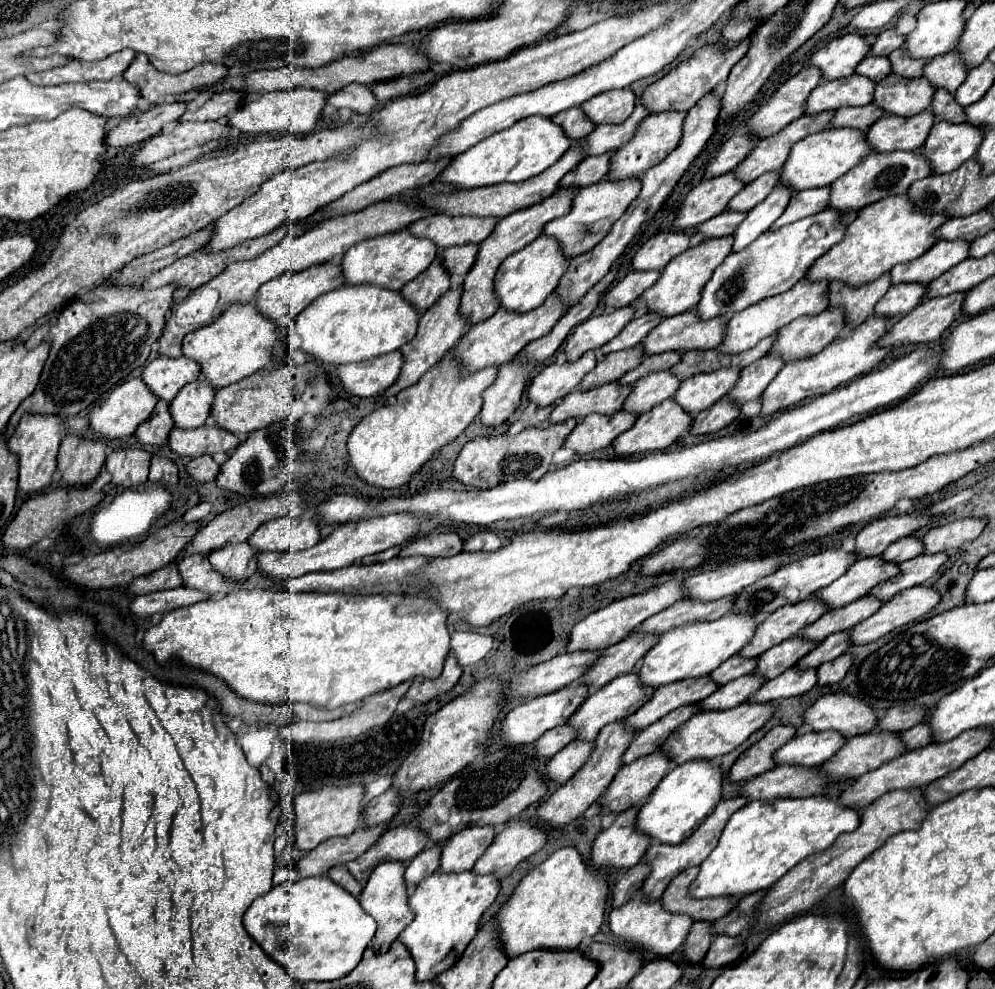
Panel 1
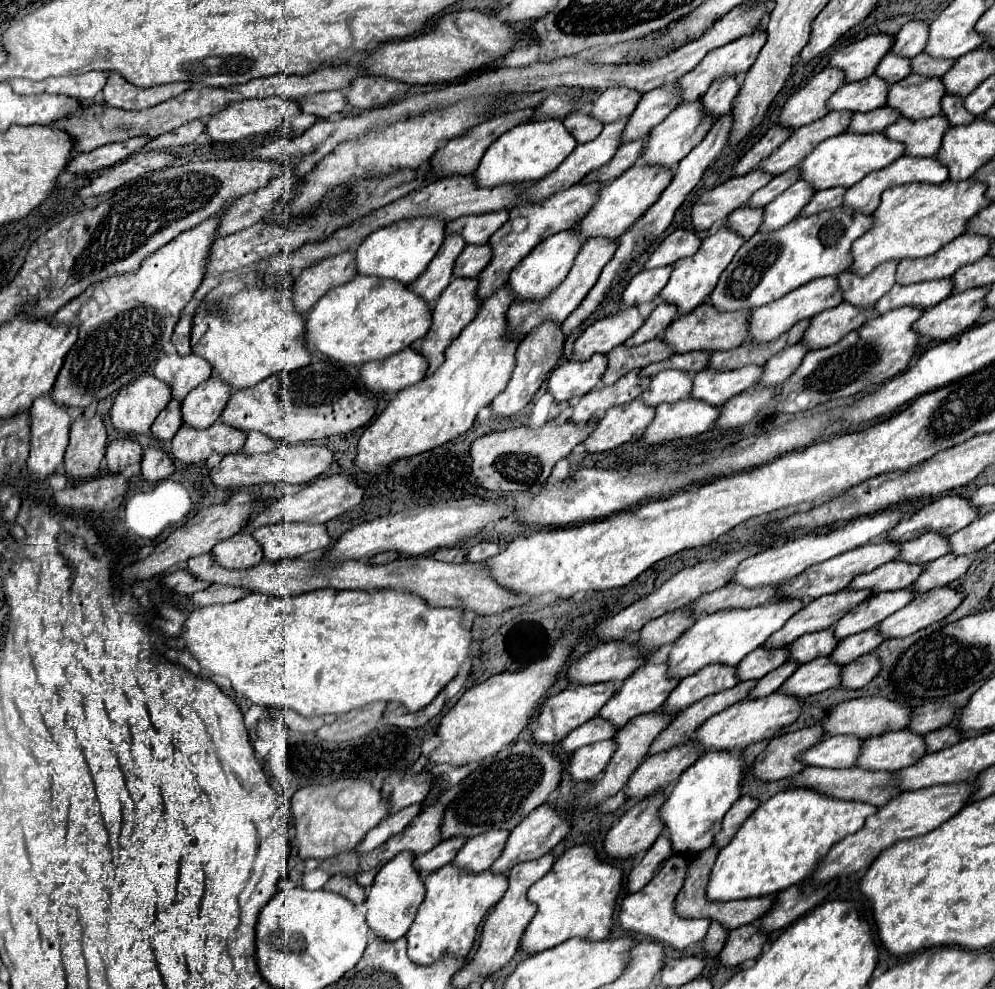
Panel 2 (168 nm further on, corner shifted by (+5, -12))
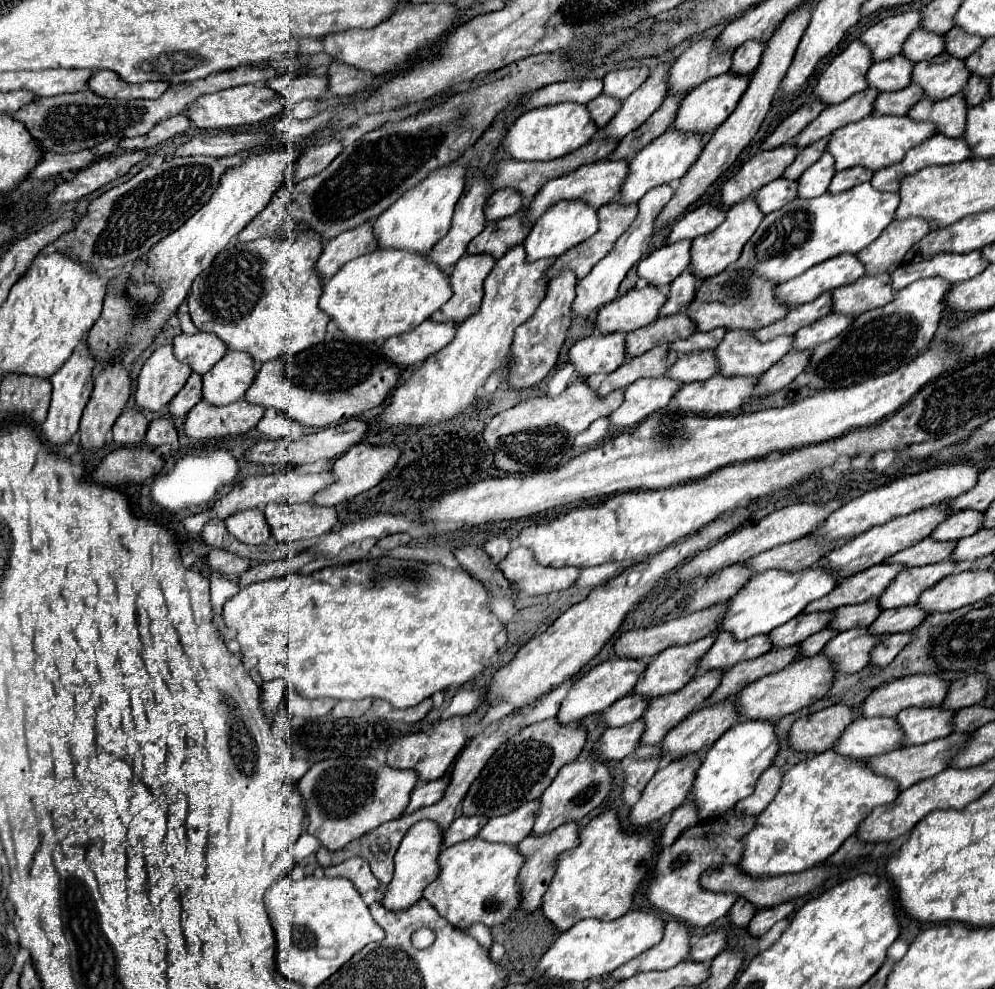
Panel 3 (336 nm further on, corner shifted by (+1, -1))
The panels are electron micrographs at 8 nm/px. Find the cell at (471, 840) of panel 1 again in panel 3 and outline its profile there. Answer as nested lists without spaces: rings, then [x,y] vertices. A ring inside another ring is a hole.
[[[539,799],[529,801],[527,805],[521,805],[519,809],[507,815],[489,819],[489,823],[481,829],[479,837],[485,841],[493,841],[493,843],[517,845],[523,837],[531,833],[537,811],[539,811]]]

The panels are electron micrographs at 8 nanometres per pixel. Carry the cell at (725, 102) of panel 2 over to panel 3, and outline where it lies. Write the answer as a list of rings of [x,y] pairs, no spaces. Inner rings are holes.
[[[747,41],[747,45],[741,45],[735,55],[733,55],[733,65],[731,65],[731,73],[751,73],[759,61],[761,61],[761,53],[767,47],[767,41],[763,41],[763,45],[759,45],[759,41]]]

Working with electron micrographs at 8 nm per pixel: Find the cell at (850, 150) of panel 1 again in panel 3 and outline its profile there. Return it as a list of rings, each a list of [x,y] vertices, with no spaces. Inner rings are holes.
[[[869,115],[857,123],[849,123],[849,125],[837,129],[831,135],[827,151],[835,157],[837,171],[843,171],[843,169],[855,167],[855,165],[867,167],[871,171],[879,171],[879,169],[899,163],[909,149],[921,145],[923,141],[927,141],[933,135],[935,135],[935,125],[927,123],[927,121],[917,123],[907,115],[903,115],[903,117]]]

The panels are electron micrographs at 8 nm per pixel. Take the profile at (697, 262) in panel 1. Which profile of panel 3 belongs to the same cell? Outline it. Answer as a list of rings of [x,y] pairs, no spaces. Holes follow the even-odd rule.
[[[745,199],[737,205],[733,205],[727,211],[727,219],[713,231],[707,233],[703,237],[697,237],[693,241],[693,249],[691,249],[691,269],[697,277],[707,279],[713,277],[717,273],[721,273],[723,269],[727,269],[731,263],[735,263],[743,251],[743,245],[749,241],[749,237],[757,231],[757,227],[763,221],[763,213],[759,213],[759,205],[755,205],[755,199]]]

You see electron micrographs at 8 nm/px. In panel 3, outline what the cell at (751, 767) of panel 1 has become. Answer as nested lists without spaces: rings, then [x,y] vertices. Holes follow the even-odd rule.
[[[831,705],[823,711],[805,715],[793,723],[789,733],[789,745],[795,751],[823,753],[833,749],[845,727],[853,721],[857,709],[851,705]]]

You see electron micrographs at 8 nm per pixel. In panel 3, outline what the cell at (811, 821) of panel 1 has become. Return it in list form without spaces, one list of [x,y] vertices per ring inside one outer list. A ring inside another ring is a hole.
[[[833,749],[807,757],[805,761],[799,761],[793,769],[785,773],[779,793],[769,803],[769,807],[757,817],[757,825],[753,827],[753,831],[743,839],[745,853],[739,867],[753,877],[763,877],[763,875],[799,873],[817,863],[823,863],[843,845],[847,837],[857,833],[859,823],[873,811],[873,807],[893,803],[897,795],[899,795],[897,781],[877,775],[873,769],[865,765],[865,761],[839,755]]]

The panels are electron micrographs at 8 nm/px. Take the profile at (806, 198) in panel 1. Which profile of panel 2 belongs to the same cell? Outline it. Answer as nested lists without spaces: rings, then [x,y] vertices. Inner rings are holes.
[[[831,188],[831,190],[815,192],[813,198],[809,200],[809,204],[801,210],[799,218],[803,218],[803,216],[813,216],[813,214],[823,212],[823,210],[839,208],[841,202],[843,202],[843,194],[845,194],[845,188]]]

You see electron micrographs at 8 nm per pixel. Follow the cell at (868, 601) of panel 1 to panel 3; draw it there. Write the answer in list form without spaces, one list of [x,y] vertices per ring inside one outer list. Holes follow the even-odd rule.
[[[947,559],[935,565],[923,565],[923,567],[909,567],[899,573],[899,577],[891,583],[891,587],[879,597],[881,609],[895,609],[903,605],[915,605],[919,595],[945,579],[947,575],[955,573],[959,567],[957,561]]]

